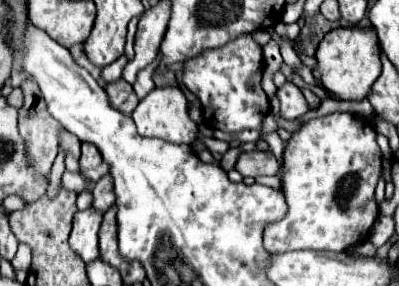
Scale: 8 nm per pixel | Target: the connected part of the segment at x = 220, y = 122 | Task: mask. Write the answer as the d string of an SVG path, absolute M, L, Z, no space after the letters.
M241 34L239 38L227 42L227 46L205 50L199 58L189 58L183 64L183 84L199 98L203 122L227 134L261 130L261 122L269 114L269 98L261 88L261 76L261 46L251 38L251 34Z

